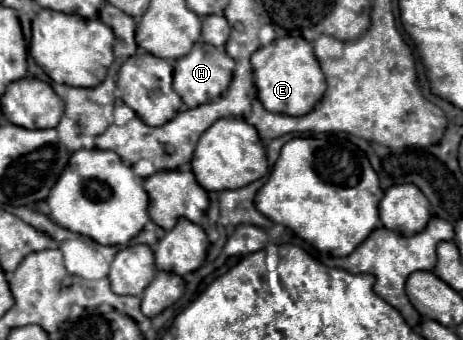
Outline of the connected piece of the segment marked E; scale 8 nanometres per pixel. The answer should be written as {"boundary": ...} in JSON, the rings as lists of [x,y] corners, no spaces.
{"boundary":[[[301,36],[277,38],[269,46],[259,48],[251,56],[253,82],[259,90],[259,100],[269,112],[303,116],[313,110],[325,92],[325,76],[319,68],[319,60],[313,54],[313,46]]]}

